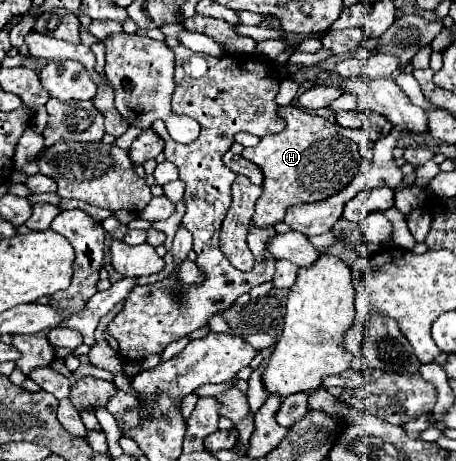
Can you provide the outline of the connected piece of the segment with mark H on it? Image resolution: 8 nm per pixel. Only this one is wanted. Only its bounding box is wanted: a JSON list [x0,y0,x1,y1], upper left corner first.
[242,107,360,227]

